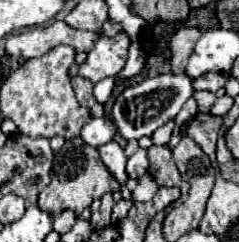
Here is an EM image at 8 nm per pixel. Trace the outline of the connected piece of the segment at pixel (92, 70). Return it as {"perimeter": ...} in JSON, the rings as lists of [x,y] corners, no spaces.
{"perimeter":[[[124,31],[114,37],[102,35],[96,41],[94,49],[88,53],[88,59],[80,65],[80,75],[90,79],[92,83],[118,75],[126,65],[128,47],[130,47],[130,37]]]}

